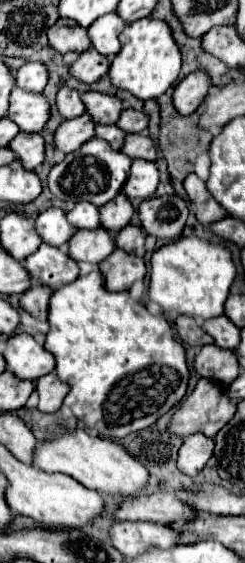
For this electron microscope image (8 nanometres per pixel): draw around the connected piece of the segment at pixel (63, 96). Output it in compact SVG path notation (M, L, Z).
M62 87L58 91L56 105L58 105L58 111L62 113L64 119L74 119L74 117L80 117L82 113L86 113L86 105L82 103L80 93L70 87Z

